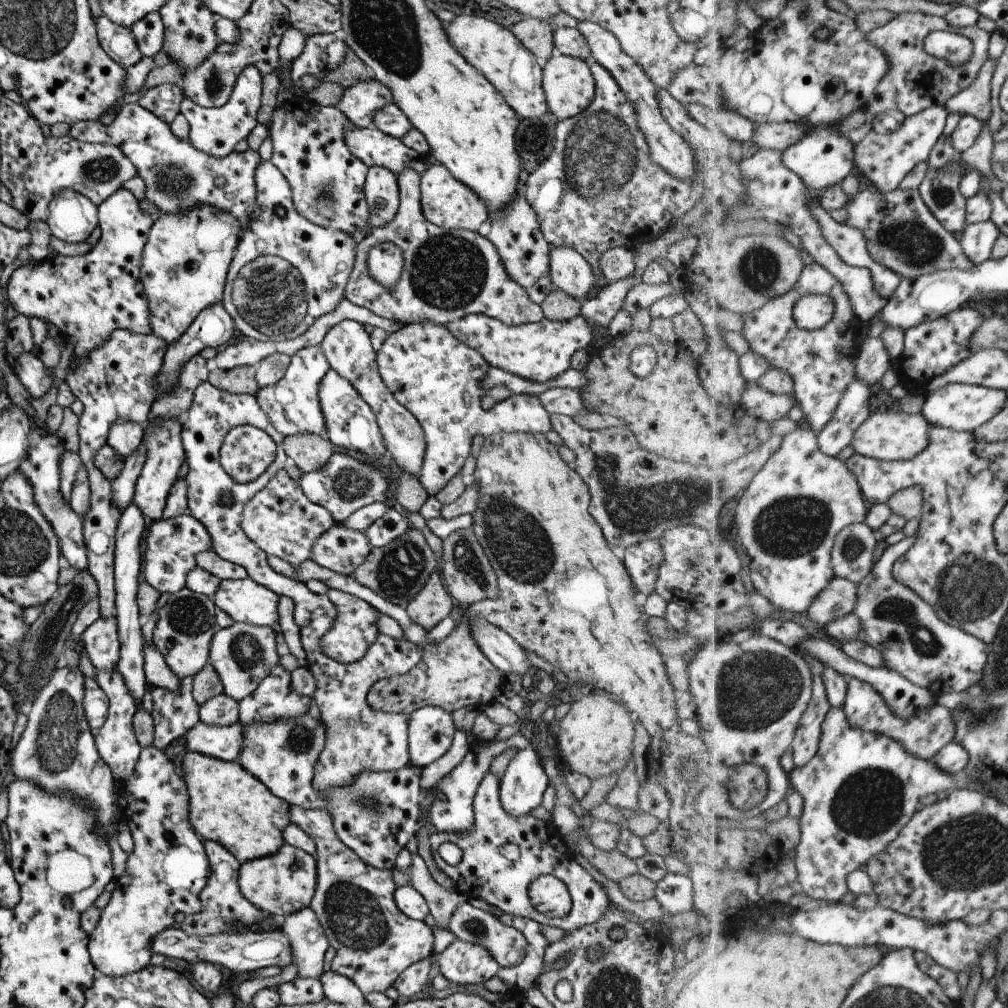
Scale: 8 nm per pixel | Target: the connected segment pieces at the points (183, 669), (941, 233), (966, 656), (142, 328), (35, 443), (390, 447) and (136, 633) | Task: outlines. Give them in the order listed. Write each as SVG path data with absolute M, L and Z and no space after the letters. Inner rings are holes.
M188 587L172 593L159 612L153 631L153 643L164 655L169 669L179 678L193 677L209 662L209 648L212 637L218 629L215 617L216 606L212 598Z
M868 188L850 201L848 210L850 218L846 224L868 235L872 256L906 279L917 279L948 269L969 271L976 266L960 238L950 232L926 204L920 189L900 188L885 193Z
M917 536L906 537L904 540L902 540L902 542L899 542L898 544L895 545L890 545L885 550L884 554L877 562L876 566L873 568L873 571L867 576L866 580L859 584L859 601L855 612L862 621L861 638L868 644L879 646L880 648L882 648L887 660L887 666L890 669L894 669L897 670L898 672L901 672L904 676L906 676L906 678L909 678L911 681L914 681L917 685L920 685L921 687L929 688L936 696L936 698L939 698L942 695L950 693L965 693L966 691L969 691L971 688L974 688L974 686L976 686L977 684L980 685L981 683L984 682L983 678L985 677L985 670L991 658L991 645L989 645L987 642L984 642L984 640L982 640L981 638L978 638L977 636L974 636L969 632L966 632L964 629L961 629L960 627L953 627L951 624L944 622L944 620L942 620L940 618L940 615L936 612L936 609L929 602L926 602L926 599L923 599L916 591L913 591L909 586L902 584L894 576L893 568L895 567L895 564L905 554L908 554L908 551L915 545L916 541Z
M118 189L110 198L97 206L101 236L97 244L85 255L67 257L53 254L45 261L18 267L7 282L6 294L16 312L29 319L36 316L56 326L64 342L72 344L71 360L73 363L69 368L75 369L82 362L83 357L89 355L97 347L106 344L115 330L124 329L144 336L151 333L151 312L143 296L145 292L141 283L141 266L142 253L155 219L154 216L152 217L151 214L140 208L138 201L137 196L134 196L128 189Z
M30 417L31 431L29 434L29 447L27 455L19 466L21 473L28 479L34 493L34 502L45 514L48 522L52 525L59 540L61 555L66 558L67 565L84 571L87 568L87 548L83 537L83 518L74 512L70 503L61 493L61 462L65 452L62 441L56 433L48 433L46 423L36 422L34 417Z
M353 320L340 321L326 333L320 347L331 368L349 380L374 411L387 453L390 453L402 472L412 474L419 480L427 449L424 429L418 419L394 398L382 380L378 370L377 352L373 349L364 325Z
M130 503L124 510L117 528L115 544L115 605L117 613L115 619L118 625L119 641L121 649L119 650L119 663L117 664L118 672L122 675L126 688L129 688L130 694L137 702L138 708L142 708L142 697L148 689L147 680L145 679L144 657L143 657L143 636L142 624L139 608L137 605L137 592L140 580L140 568L142 568L142 536L144 536L143 512L134 504Z

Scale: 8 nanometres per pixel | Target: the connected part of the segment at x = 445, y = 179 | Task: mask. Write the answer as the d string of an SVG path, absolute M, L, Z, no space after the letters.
M438 162L428 167L425 173L420 176L421 205L423 215L427 221L433 222L439 227L459 230L466 229L477 232L478 228L490 218L489 206L462 181L456 180L454 175Z

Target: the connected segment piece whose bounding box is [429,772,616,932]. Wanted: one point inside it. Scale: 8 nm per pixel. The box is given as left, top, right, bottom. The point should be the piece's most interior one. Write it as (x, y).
(502, 854)

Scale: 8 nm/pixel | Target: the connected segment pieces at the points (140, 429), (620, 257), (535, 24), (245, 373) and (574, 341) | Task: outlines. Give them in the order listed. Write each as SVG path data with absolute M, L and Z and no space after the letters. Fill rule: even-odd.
M116 421L109 428L107 444L110 445L120 456L121 460L130 456L138 445L143 442L144 424L134 421Z
M614 247L602 254L600 259L604 283L613 283L632 275L636 266L635 252L627 247Z
M526 17L517 22L511 31L528 50L536 55L538 64L543 67L548 62L554 50L554 27L550 22Z
M211 365L208 382L231 393L255 395L259 389L255 367L254 365L243 366L225 371Z
M472 313L444 326L458 339L477 350L491 367L543 383L570 366L570 359L578 349L591 347L593 328L581 314L567 321L544 317L535 323L507 325L482 313Z

